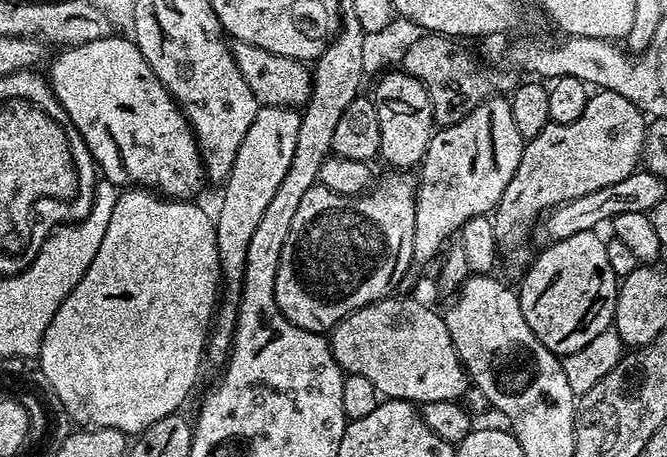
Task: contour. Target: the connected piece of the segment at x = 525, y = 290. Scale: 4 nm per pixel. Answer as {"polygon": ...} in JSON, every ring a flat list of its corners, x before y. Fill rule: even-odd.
{"polygon":[[593,230,582,234,570,234,570,238,553,240,536,256,536,261,527,265,523,273,524,281,518,284,518,295,522,314,526,314,526,322,530,322,530,330,551,352,563,358,574,350,582,350,598,334,609,331,616,318,616,298,618,295,618,277,610,270,610,258,606,254,605,237]]}

